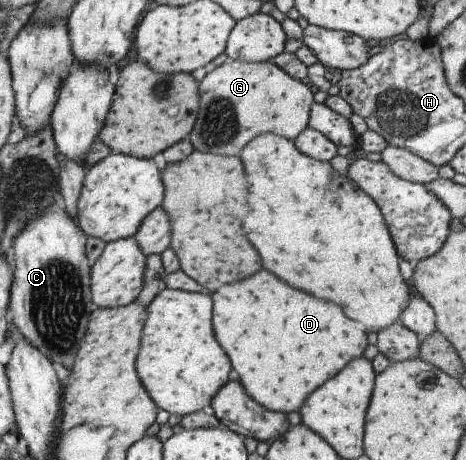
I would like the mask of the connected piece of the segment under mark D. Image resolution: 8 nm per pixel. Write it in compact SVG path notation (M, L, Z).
M259 271L255 277L235 281L219 289L219 293L213 291L210 296L213 300L212 326L215 339L229 357L234 377L242 383L247 394L271 411L287 415L299 412L311 391L335 377L351 359L363 355L365 347L354 345L354 335L345 333L352 319L346 317L343 307L291 289L269 271Z

